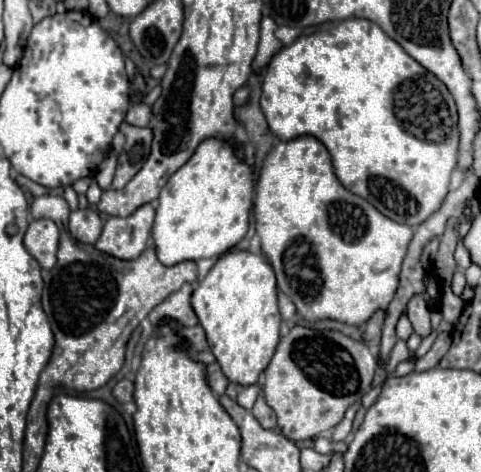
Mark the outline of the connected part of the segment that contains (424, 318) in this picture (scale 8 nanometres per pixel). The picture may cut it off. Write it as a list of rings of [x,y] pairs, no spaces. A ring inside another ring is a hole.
[[[413,295],[407,303],[407,317],[415,329],[415,333],[419,333],[421,337],[431,333],[431,321],[429,321],[429,303],[425,299],[425,295]]]

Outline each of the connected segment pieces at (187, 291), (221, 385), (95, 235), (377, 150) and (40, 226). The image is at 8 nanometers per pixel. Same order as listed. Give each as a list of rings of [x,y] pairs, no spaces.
[[[185,283],[179,291],[171,293],[161,305],[157,305],[151,313],[149,313],[149,321],[153,323],[153,327],[159,327],[159,323],[163,323],[163,319],[175,319],[175,323],[179,323],[179,327],[193,327],[197,325],[197,315],[191,309],[191,285]]]
[[[209,363],[207,365],[207,383],[209,387],[213,389],[215,395],[223,395],[225,393],[225,387],[227,387],[227,377],[221,373],[221,367],[219,363]]]
[[[91,207],[77,209],[69,215],[69,233],[81,241],[81,243],[95,243],[101,235],[103,223],[99,219],[99,213]]]
[[[345,19],[339,25],[335,25],[331,31],[301,35],[299,39],[295,39],[295,43],[281,47],[273,55],[271,63],[267,65],[267,73],[263,77],[261,111],[265,113],[265,119],[267,119],[269,129],[273,131],[273,135],[277,135],[281,141],[289,141],[289,139],[295,139],[295,137],[301,137],[301,135],[317,137],[327,147],[327,151],[331,153],[333,165],[335,165],[335,175],[343,183],[343,187],[347,187],[351,193],[367,199],[379,213],[387,215],[389,219],[393,219],[397,223],[417,227],[419,223],[423,223],[431,213],[435,213],[441,207],[441,203],[443,203],[443,199],[447,195],[449,179],[451,179],[451,171],[453,171],[453,167],[457,163],[457,147],[459,147],[455,101],[453,101],[451,93],[447,91],[447,87],[431,71],[421,67],[379,25],[375,25],[375,23],[367,21],[367,19]]]
[[[37,219],[25,233],[25,249],[37,259],[43,269],[55,267],[55,255],[59,247],[59,229],[51,219]]]

